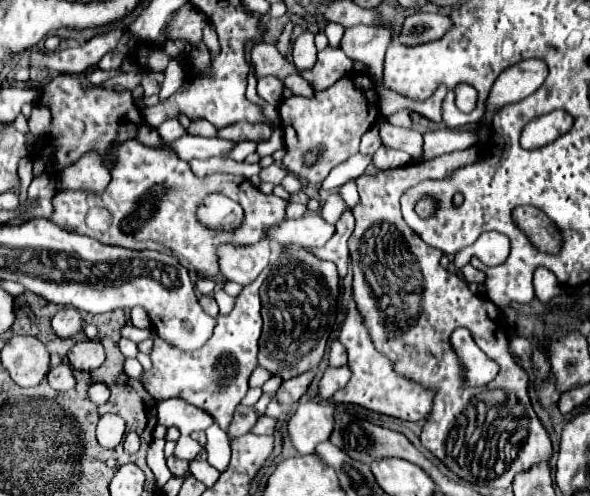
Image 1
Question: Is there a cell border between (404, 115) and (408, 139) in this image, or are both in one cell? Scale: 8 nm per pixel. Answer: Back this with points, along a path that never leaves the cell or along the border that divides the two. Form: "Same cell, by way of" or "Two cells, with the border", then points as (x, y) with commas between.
Two cells, with the border (388, 116), (388, 120), (392, 125), (403, 127), (404, 129), (411, 129), (414, 127)

